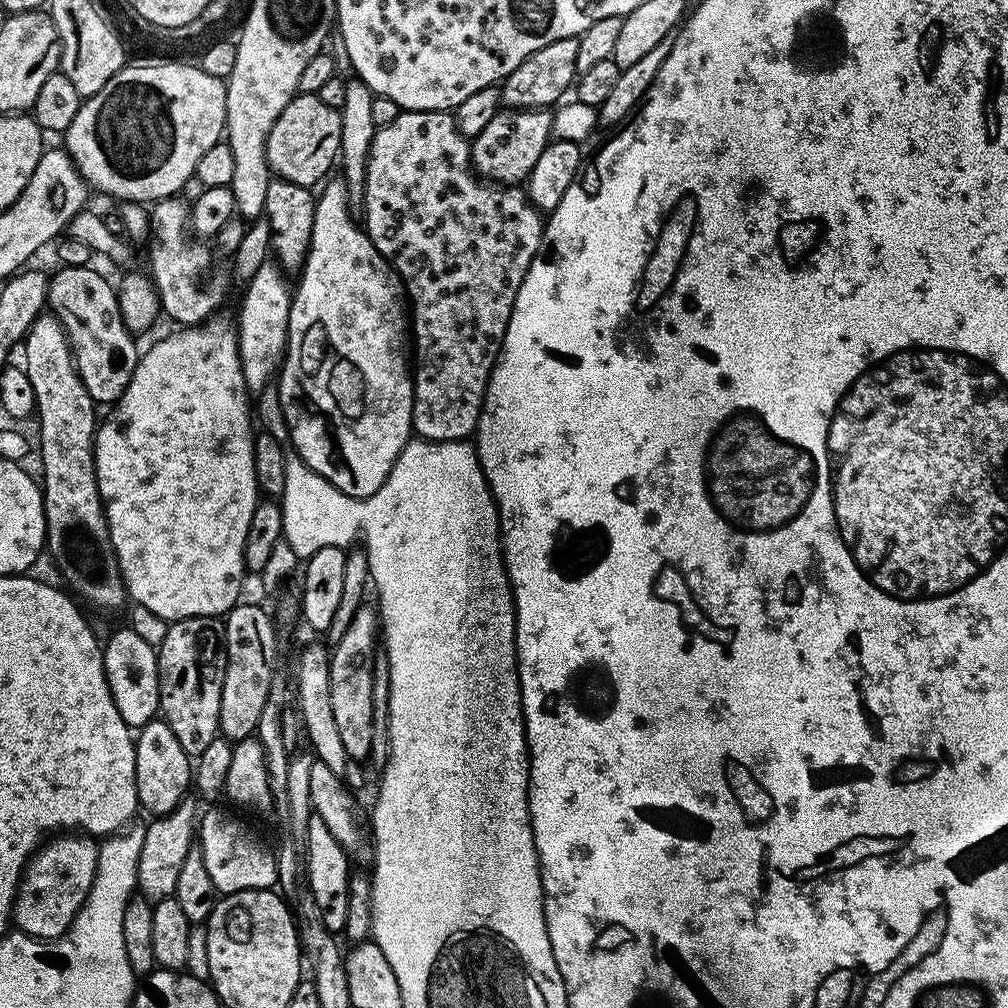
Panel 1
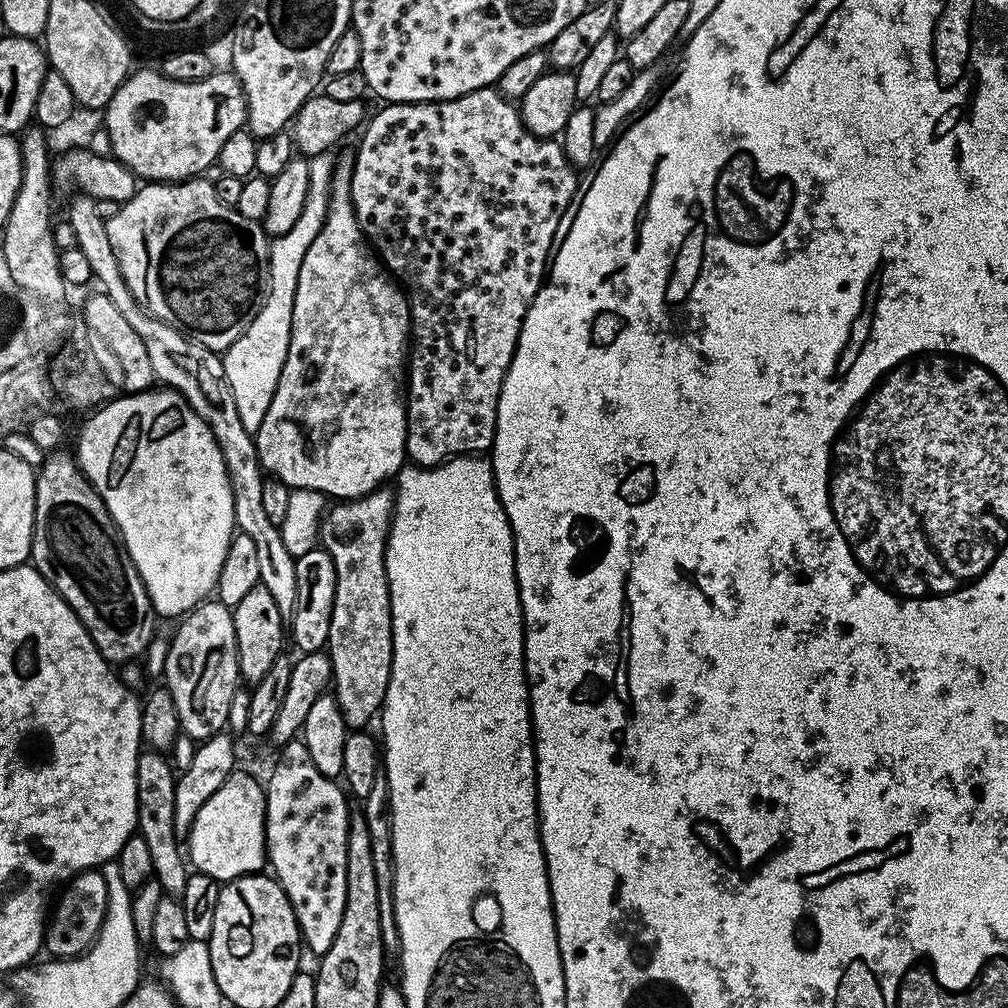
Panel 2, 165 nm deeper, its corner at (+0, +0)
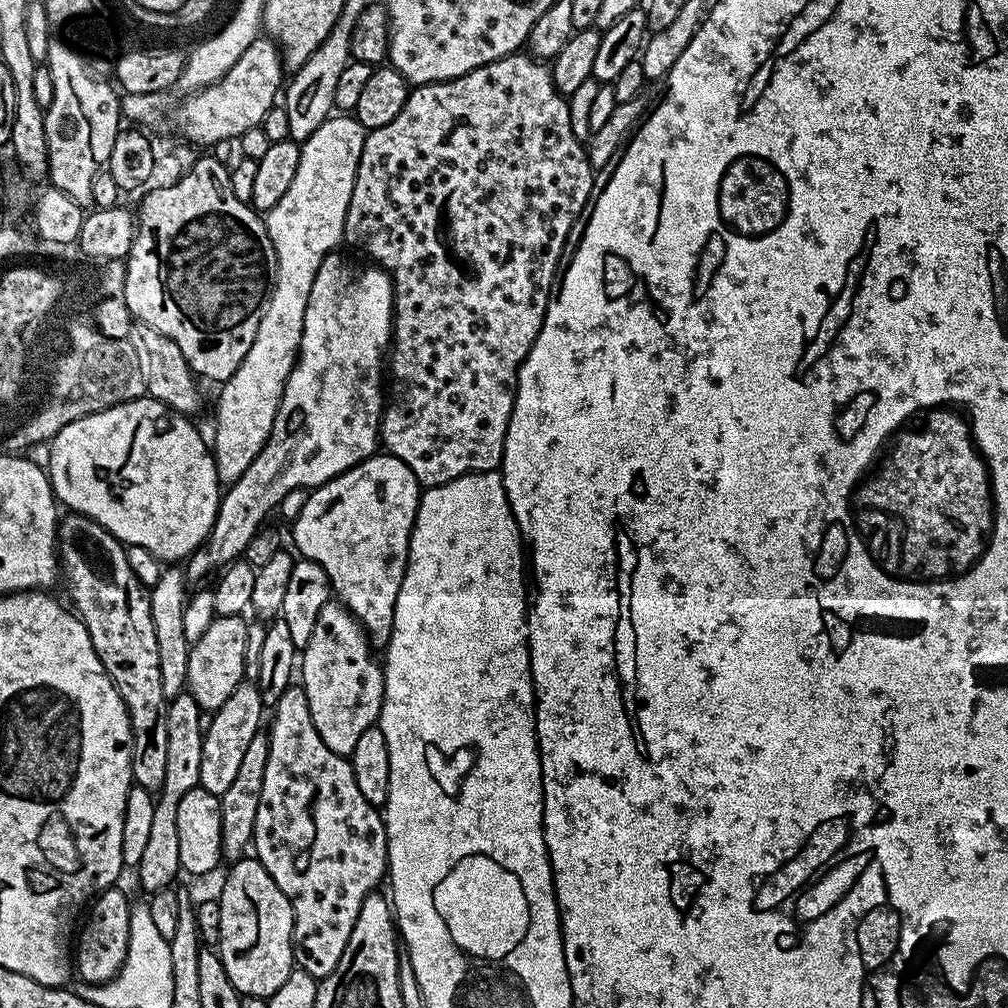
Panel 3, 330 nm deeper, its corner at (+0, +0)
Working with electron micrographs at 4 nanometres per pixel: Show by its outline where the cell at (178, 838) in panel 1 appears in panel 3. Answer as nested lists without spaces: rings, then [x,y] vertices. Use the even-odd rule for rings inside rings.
[[[241,682],[222,702],[217,712],[211,713],[206,727],[203,729],[202,764],[199,787],[210,794],[222,797],[237,777],[238,766],[245,757],[246,746],[250,740],[261,731],[260,715],[266,712],[266,706],[260,697],[260,689],[252,682]]]

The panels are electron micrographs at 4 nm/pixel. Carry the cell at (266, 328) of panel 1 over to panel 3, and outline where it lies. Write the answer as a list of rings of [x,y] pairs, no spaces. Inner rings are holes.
[[[333,114],[329,116],[326,122],[322,122],[322,126],[318,126],[318,130],[314,130],[314,134],[310,134],[310,138],[306,138],[300,144],[300,161],[298,162],[297,173],[294,174],[294,180],[290,183],[290,188],[286,190],[286,194],[278,199],[278,204],[266,213],[268,237],[276,255],[276,266],[274,279],[270,284],[270,295],[267,297],[264,306],[262,322],[258,322],[258,334],[254,334],[254,346],[250,346],[250,351],[247,352],[246,358],[242,358],[238,370],[234,370],[234,374],[219,385],[220,397],[216,400],[216,444],[214,440],[214,455],[216,458],[216,473],[221,485],[227,486],[233,484],[238,478],[242,478],[242,474],[246,474],[246,466],[250,466],[250,462],[254,462],[254,458],[258,458],[262,446],[266,446],[266,442],[270,438],[270,430],[274,426],[274,418],[278,414],[278,406],[282,398],[282,390],[286,386],[286,378],[290,374],[292,367],[296,365],[296,353],[300,350],[300,339],[302,338],[302,322],[306,314],[306,302],[310,298],[310,286],[314,286],[314,274],[318,274],[318,266],[322,266],[322,262],[328,257],[328,253],[337,247],[338,234],[344,231],[344,219],[346,218],[346,210],[350,206],[350,194],[354,194],[354,178],[358,170],[358,162],[362,158],[365,135],[366,130],[361,126],[355,115]]]

